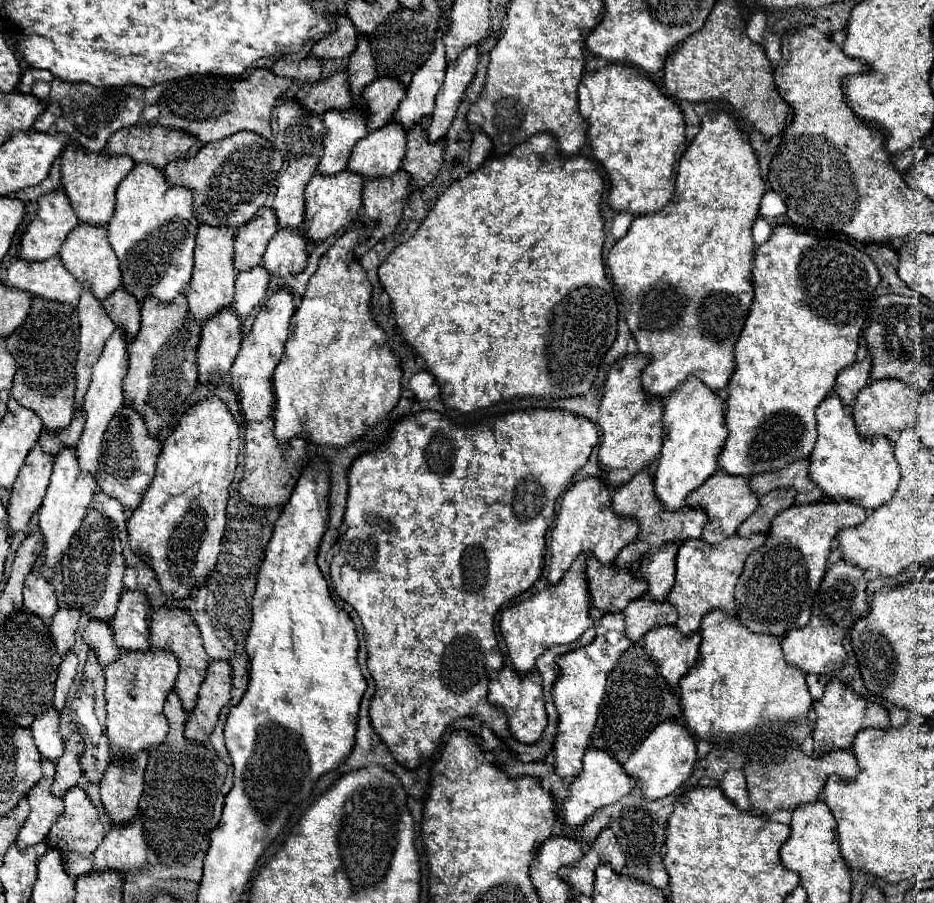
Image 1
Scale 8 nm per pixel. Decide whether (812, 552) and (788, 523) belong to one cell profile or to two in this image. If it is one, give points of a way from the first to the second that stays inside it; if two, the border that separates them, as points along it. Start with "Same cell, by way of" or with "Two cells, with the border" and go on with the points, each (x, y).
Same cell, by way of (800, 536)

